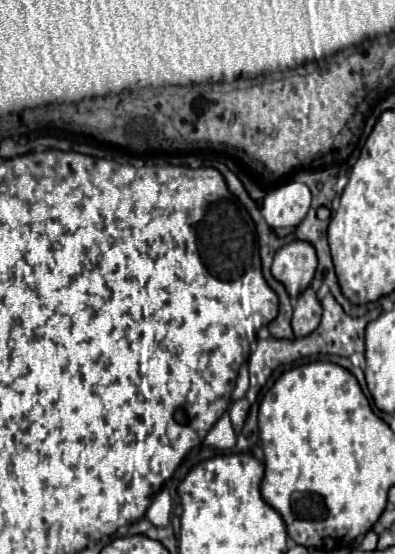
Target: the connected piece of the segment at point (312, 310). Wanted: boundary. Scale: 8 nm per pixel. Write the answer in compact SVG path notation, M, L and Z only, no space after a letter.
M307 286L299 294L293 310L293 334L311 334L311 330L319 326L319 318L321 318L321 304L315 296L315 290Z

